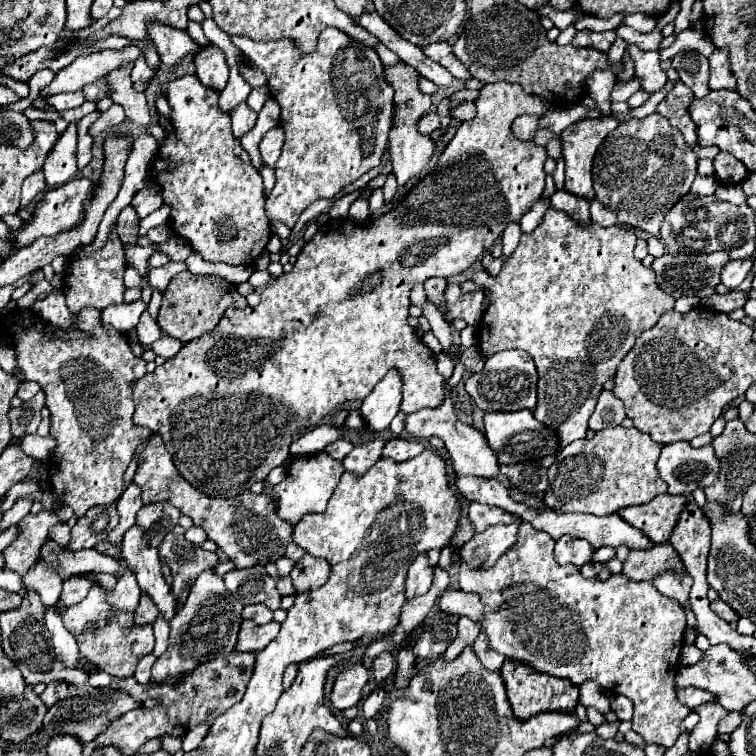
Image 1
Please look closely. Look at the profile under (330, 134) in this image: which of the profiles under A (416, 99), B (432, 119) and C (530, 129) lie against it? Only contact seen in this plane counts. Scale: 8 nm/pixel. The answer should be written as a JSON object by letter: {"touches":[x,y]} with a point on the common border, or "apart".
{"A":{"touches":[392,106]},"B":"apart","C":"apart"}

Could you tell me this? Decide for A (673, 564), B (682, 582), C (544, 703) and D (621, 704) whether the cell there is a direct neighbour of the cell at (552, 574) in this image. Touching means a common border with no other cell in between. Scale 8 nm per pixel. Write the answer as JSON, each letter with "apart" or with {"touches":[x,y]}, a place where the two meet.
{"A":{"touches":[635,579]},"B":{"touches":[667,596]},"C":{"touches":[543,671]},"D":{"touches":[629,699]}}

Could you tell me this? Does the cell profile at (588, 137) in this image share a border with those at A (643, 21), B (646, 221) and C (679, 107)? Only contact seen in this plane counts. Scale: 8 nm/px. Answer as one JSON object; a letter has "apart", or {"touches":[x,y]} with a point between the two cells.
{"A":"apart","B":{"touches":[593,160]},"C":"apart"}

